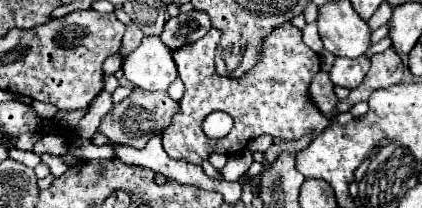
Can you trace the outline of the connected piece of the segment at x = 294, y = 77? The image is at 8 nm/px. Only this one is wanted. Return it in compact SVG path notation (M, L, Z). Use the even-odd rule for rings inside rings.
M290 21L276 27L264 39L258 63L244 77L222 77L216 73L214 57L220 46L220 37L222 33L212 27L202 39L172 51L180 79L186 85L186 93L180 101L180 113L174 115L172 125L164 131L162 137L168 157L202 165L210 153L234 155L242 151L254 137L264 133L294 141L306 135L318 137L328 125L332 125L332 119L328 119L308 95L308 85L320 71L320 57L302 43L302 31L298 27L294 27ZM212 111L226 111L234 119L234 127L224 139L212 141L202 133L202 121Z

